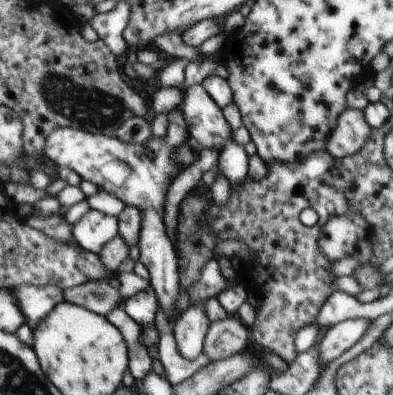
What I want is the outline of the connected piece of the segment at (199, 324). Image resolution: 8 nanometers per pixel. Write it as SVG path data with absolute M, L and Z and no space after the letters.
M200 301L186 310L177 320L176 337L180 351L191 360L205 353L206 338L213 324L207 316L206 301Z

